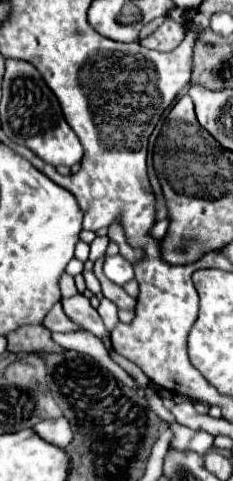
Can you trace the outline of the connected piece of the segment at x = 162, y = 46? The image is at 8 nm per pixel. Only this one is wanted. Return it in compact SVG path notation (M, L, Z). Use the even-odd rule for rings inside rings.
M167 17L165 23L151 37L147 37L147 39L141 41L141 45L147 47L147 49L169 53L169 51L173 51L173 49L179 47L179 43L183 41L183 37L185 37L183 25L177 23L175 19Z

